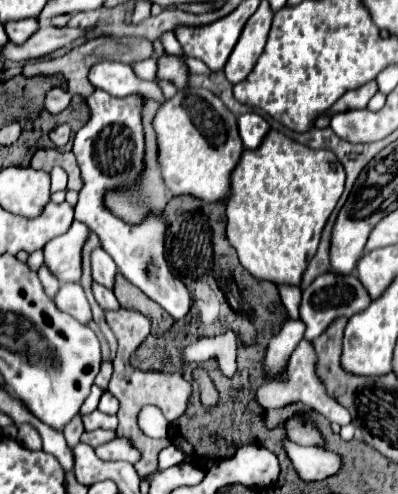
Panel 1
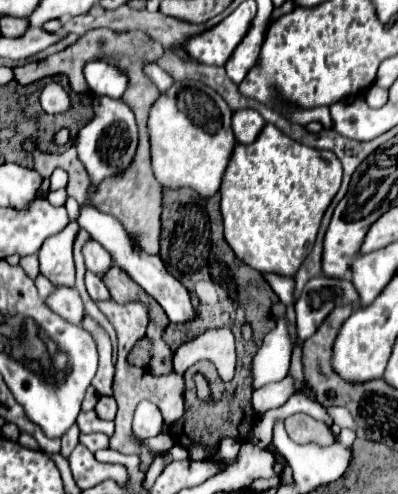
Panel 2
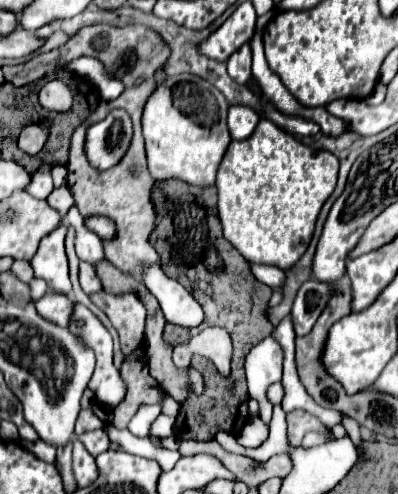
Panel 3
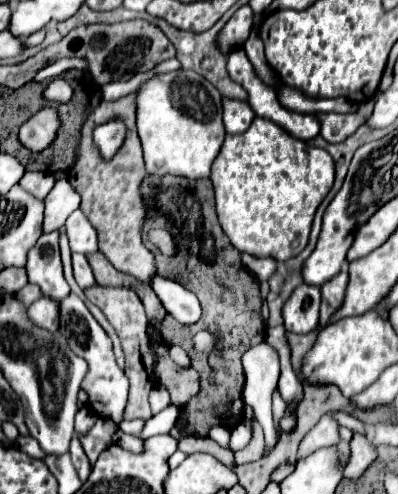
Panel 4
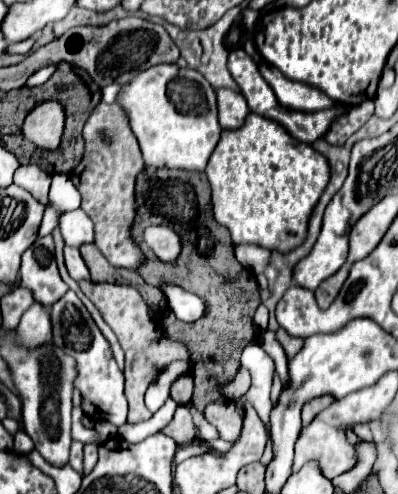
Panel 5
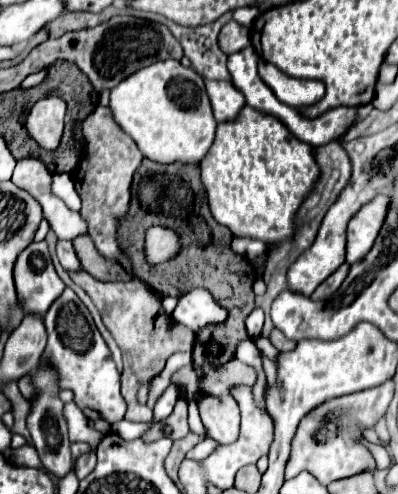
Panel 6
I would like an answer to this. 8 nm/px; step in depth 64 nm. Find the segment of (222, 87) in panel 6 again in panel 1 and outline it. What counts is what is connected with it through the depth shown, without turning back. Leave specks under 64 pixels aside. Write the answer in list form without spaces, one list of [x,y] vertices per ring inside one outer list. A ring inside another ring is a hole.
[[[244,114],[238,118],[238,130],[240,130],[240,138],[244,142],[244,148],[248,150],[256,150],[262,140],[266,138],[266,134],[270,132],[270,124],[258,116],[258,114]]]

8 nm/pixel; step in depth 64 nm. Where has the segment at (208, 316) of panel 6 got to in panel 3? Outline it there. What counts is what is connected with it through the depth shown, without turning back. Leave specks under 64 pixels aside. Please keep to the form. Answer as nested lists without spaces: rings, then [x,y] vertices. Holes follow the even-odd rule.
[[[150,264],[142,268],[142,284],[160,302],[160,308],[168,322],[188,328],[202,324],[204,316],[200,304],[184,286],[168,278],[160,264]]]

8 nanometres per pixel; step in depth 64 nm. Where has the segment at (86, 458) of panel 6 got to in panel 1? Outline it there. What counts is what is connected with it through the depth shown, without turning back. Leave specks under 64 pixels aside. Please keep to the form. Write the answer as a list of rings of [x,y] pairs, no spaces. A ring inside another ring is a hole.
[[[94,430],[94,432],[84,432],[84,434],[82,434],[82,442],[90,444],[92,448],[98,448],[100,444],[112,440],[114,436],[116,436],[114,430]]]

